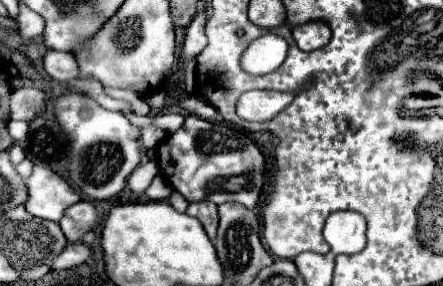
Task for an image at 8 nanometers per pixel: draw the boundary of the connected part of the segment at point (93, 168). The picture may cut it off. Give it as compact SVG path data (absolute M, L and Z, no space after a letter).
M67 94L57 98L55 116L71 142L69 178L73 186L81 190L83 196L95 200L117 196L125 188L127 176L141 162L141 148L137 144L141 130L135 128L125 114L105 110L93 98L81 94Z

